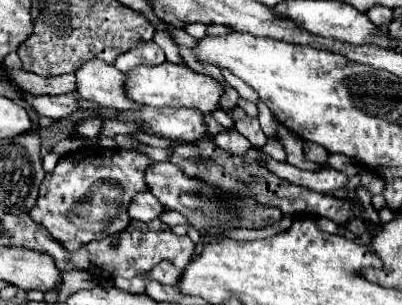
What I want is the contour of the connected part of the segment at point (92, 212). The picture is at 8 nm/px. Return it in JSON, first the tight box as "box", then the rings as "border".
{"box":[29,145,155,251],"border":[[[91,145],[67,153],[57,161],[57,167],[45,175],[37,205],[29,211],[29,217],[71,251],[93,239],[119,233],[131,221],[127,205],[137,193],[147,191],[143,177],[149,165],[155,165],[155,161],[137,149],[103,149],[101,145]]]}

